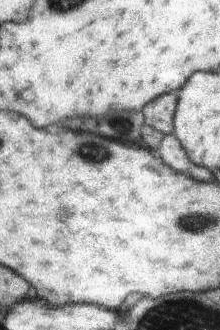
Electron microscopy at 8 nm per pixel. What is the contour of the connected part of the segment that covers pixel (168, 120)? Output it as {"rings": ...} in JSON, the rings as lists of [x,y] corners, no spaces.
{"rings":[[[177,90],[151,101],[149,107],[145,107],[145,111],[143,111],[146,123],[159,129],[166,136],[173,134],[175,132],[176,107],[180,101],[180,95],[181,93]]]}

